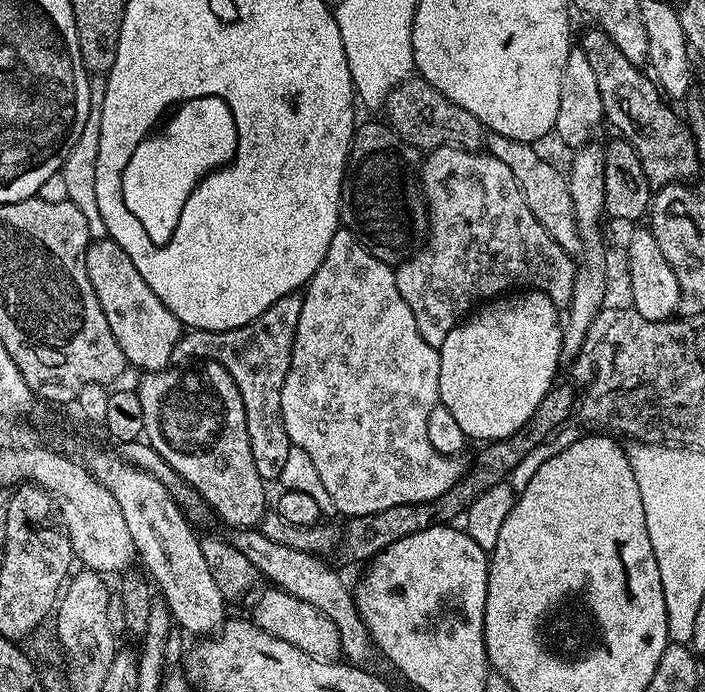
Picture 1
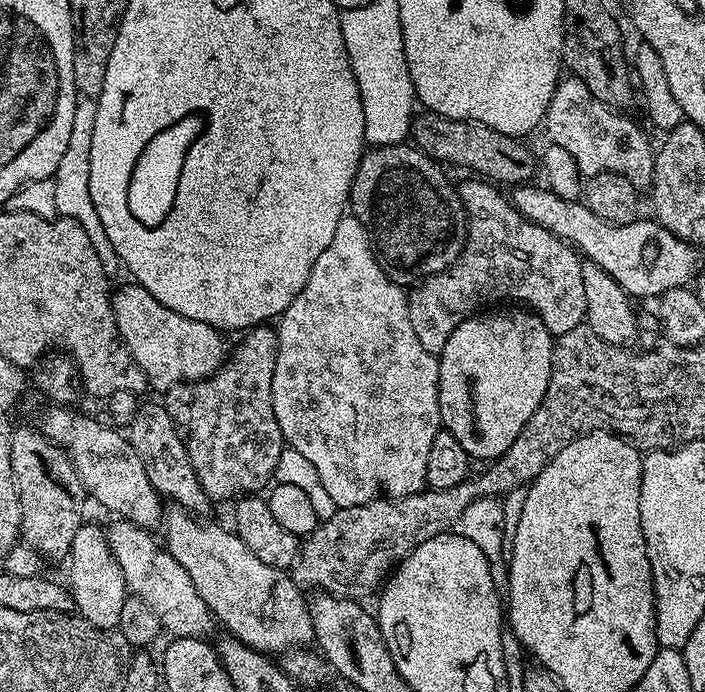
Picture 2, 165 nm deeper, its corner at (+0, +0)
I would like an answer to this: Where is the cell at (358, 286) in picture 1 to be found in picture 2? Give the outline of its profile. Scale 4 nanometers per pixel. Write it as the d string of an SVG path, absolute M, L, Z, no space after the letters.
M346 214L334 226L334 238L330 238L330 246L318 254L318 262L310 270L310 278L306 286L290 302L288 309L281 313L276 328L276 340L279 343L274 362L274 378L272 379L272 405L274 418L278 418L278 426L284 435L285 445L310 462L314 470L318 470L318 478L322 478L322 486L334 498L337 508L349 508L359 504L369 504L381 498L397 500L415 492L425 491L426 458L430 458L430 445L442 430L440 422L440 361L433 353L418 346L418 334L414 334L414 326L410 326L410 310L408 309L409 293L401 285L396 284L378 266L372 243L368 237L366 226L358 222L358 218Z

